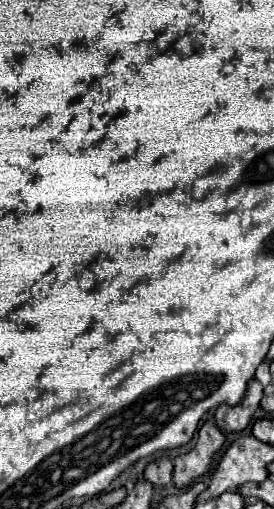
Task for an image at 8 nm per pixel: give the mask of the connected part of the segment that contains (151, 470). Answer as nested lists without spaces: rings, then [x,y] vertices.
[[[160,457],[148,463],[144,477],[154,485],[168,485],[172,481],[172,461],[168,457]]]

